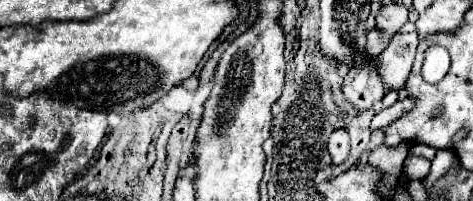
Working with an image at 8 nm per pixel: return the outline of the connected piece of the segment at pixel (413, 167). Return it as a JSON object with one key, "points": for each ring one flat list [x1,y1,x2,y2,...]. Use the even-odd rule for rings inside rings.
{"points":[[407,156,403,172,409,176,409,180,423,180,423,176,429,174,429,160,419,156]]}

